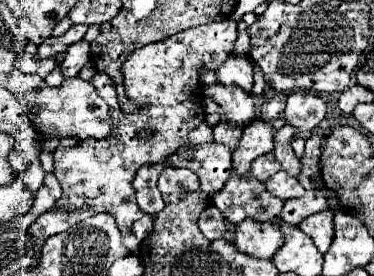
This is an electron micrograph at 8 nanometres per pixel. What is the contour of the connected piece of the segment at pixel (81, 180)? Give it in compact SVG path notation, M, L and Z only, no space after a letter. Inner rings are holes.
M221 20L183 30L161 42L153 42L135 50L123 64L123 80L125 94L135 106L141 108L137 114L121 112L111 78L97 72L91 82L101 98L109 104L117 132L105 140L81 140L73 148L59 146L53 152L53 174L61 182L63 196L51 206L45 216L39 216L27 232L39 240L47 240L49 236L63 232L93 214L107 212L115 216L117 226L123 234L123 244L135 252L139 248L139 240L129 232L129 228L143 216L143 212L137 208L133 196L133 176L143 164L163 162L179 146L199 146L213 142L213 130L205 122L201 100L195 100L201 98L199 76L203 70L217 70L227 60L227 56L233 52L235 38L237 22ZM141 130L151 130L151 136L139 138Z

